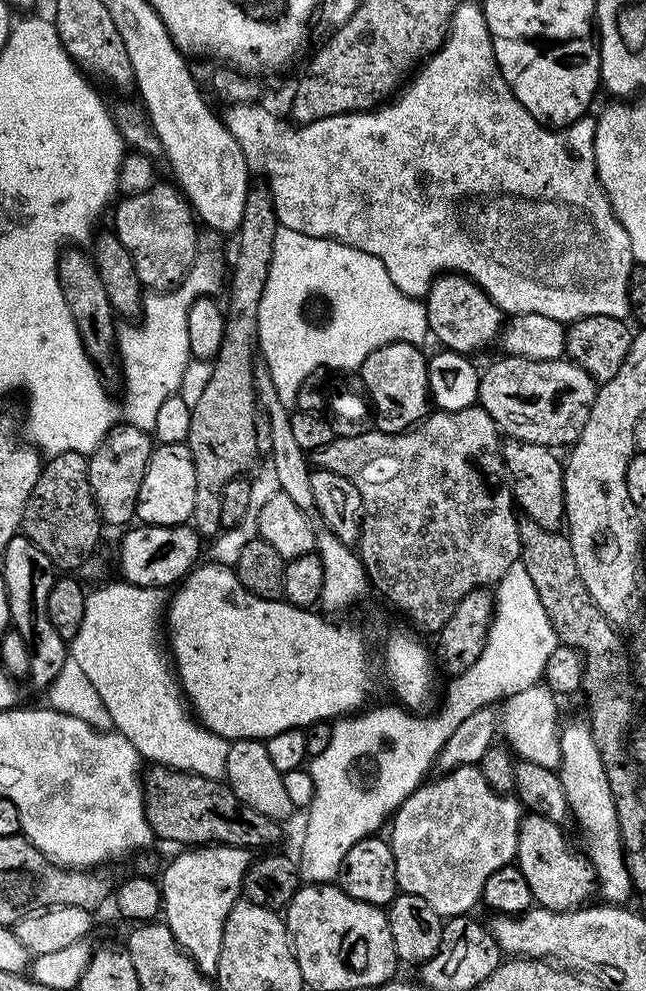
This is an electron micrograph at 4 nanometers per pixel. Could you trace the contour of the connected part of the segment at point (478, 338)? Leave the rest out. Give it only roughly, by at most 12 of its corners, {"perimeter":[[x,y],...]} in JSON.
{"perimeter":[[436,277],[423,302],[431,339],[471,357],[506,313],[470,277]]}

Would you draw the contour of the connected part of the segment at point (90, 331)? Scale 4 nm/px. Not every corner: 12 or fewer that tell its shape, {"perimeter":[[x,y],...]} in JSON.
{"perimeter":[[65,247],[58,282],[93,364],[118,364],[118,317],[91,255]]}

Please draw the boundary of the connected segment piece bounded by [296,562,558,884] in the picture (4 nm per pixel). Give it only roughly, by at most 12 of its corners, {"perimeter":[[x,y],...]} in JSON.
{"perimeter":[[516,563],[429,716],[332,724],[296,854],[330,884],[425,783],[458,722],[541,683],[558,647]]}

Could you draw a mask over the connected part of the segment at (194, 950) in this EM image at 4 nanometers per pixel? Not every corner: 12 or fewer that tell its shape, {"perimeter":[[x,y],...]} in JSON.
{"perimeter":[[180,850],[158,876],[162,920],[205,974],[254,859]]}

